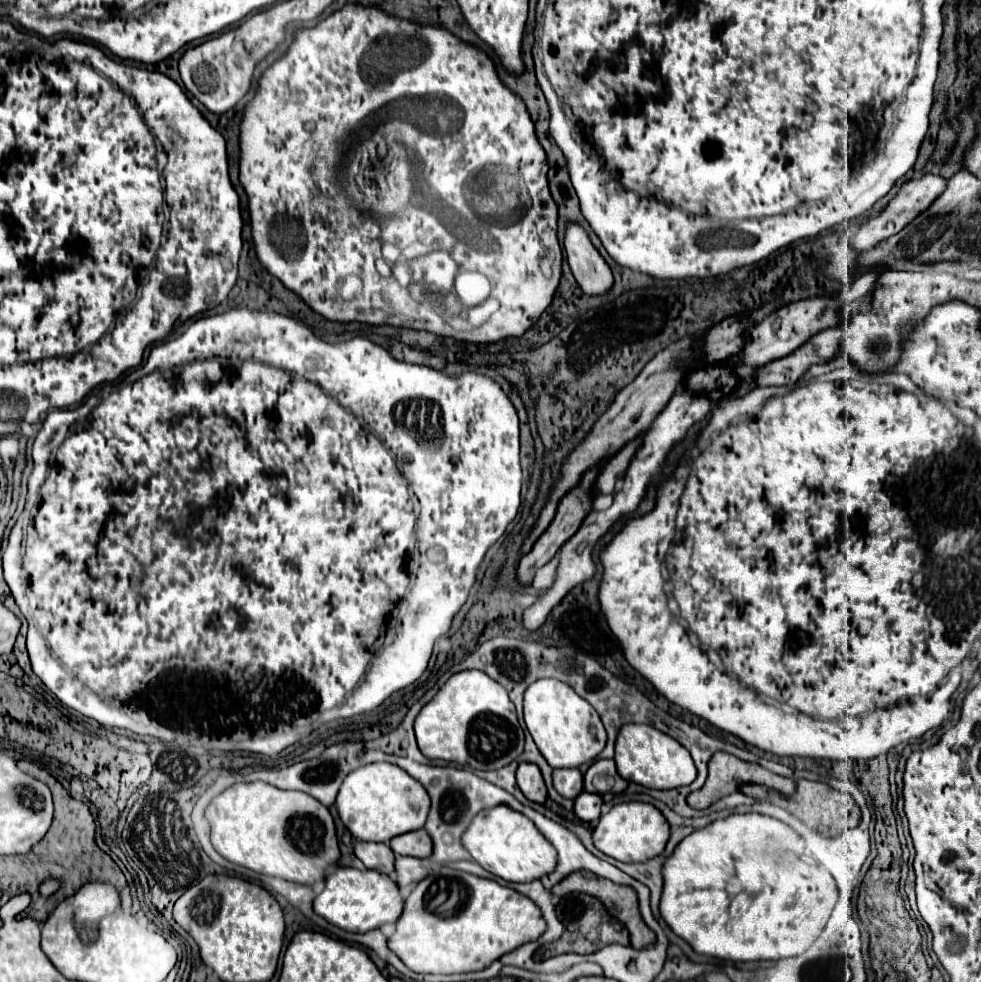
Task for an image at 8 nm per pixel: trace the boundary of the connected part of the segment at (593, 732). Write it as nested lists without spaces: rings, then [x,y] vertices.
[[[537,679],[525,691],[525,725],[547,763],[555,767],[579,767],[593,761],[605,747],[607,735],[597,711],[579,697],[573,687],[557,679]]]

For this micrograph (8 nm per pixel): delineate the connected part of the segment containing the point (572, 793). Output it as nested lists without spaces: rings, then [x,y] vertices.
[[[555,769],[553,787],[555,791],[559,791],[559,795],[575,799],[583,791],[583,775],[579,769]]]

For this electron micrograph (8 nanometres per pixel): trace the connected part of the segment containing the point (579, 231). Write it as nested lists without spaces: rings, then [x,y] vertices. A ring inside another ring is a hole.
[[[567,223],[563,247],[569,267],[579,287],[589,295],[601,295],[613,285],[613,275],[601,253],[593,247],[587,231],[579,223]]]

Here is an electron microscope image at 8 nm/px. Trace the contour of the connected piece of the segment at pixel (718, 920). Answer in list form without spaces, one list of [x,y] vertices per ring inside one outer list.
[[[735,813],[735,815],[729,815],[725,819],[717,819],[703,829],[693,831],[675,847],[673,855],[669,855],[663,863],[663,895],[661,895],[661,905],[659,905],[661,917],[665,919],[665,923],[671,927],[671,931],[675,935],[685,939],[693,947],[695,953],[709,955],[709,957],[719,957],[719,959],[727,959],[727,961],[767,961],[767,959],[777,961],[777,959],[795,957],[795,955],[805,953],[821,935],[821,931],[823,931],[823,927],[825,927],[825,923],[827,923],[827,919],[837,903],[839,889],[835,885],[835,879],[821,865],[817,865],[809,857],[803,859],[799,855],[795,839],[797,839],[797,835],[789,825],[785,825],[773,817],[761,815],[761,813],[745,813],[745,815]]]

